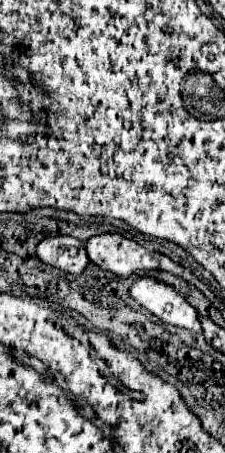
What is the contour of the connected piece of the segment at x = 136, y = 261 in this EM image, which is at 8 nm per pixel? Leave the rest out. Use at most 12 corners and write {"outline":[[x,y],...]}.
{"outline":[[119,233],[93,235],[87,255],[119,277],[157,269],[161,253]]}

